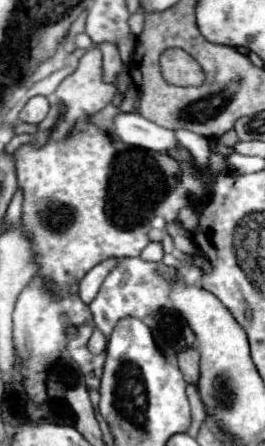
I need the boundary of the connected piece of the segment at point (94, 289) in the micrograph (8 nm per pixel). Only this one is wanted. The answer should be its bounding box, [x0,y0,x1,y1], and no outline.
[79,258,122,304]

